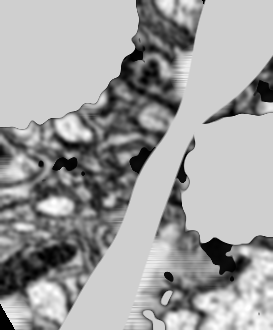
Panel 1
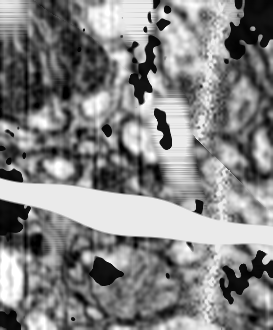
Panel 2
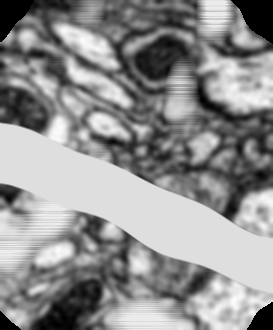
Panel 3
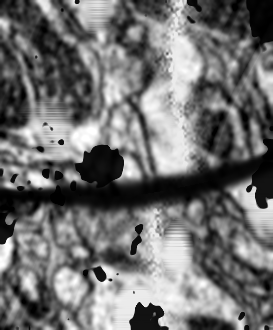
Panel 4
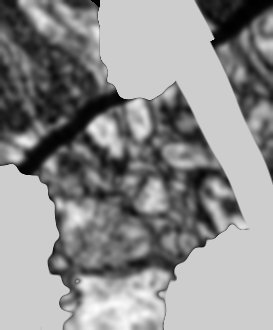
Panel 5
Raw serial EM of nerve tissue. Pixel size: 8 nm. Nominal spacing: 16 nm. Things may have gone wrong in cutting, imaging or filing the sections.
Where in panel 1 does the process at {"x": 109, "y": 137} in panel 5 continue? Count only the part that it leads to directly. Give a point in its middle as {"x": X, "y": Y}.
{"x": 69, "y": 127}

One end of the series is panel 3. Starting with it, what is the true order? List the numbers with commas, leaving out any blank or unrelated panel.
3, 4, 1, 2, 5

